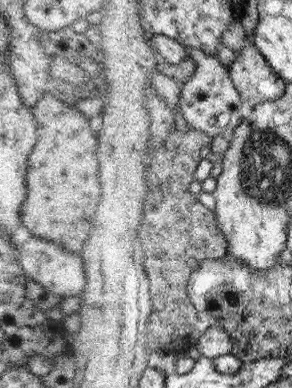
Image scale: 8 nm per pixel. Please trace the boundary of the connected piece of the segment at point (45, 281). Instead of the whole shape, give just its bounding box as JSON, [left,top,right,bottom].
[16,236,87,297]

